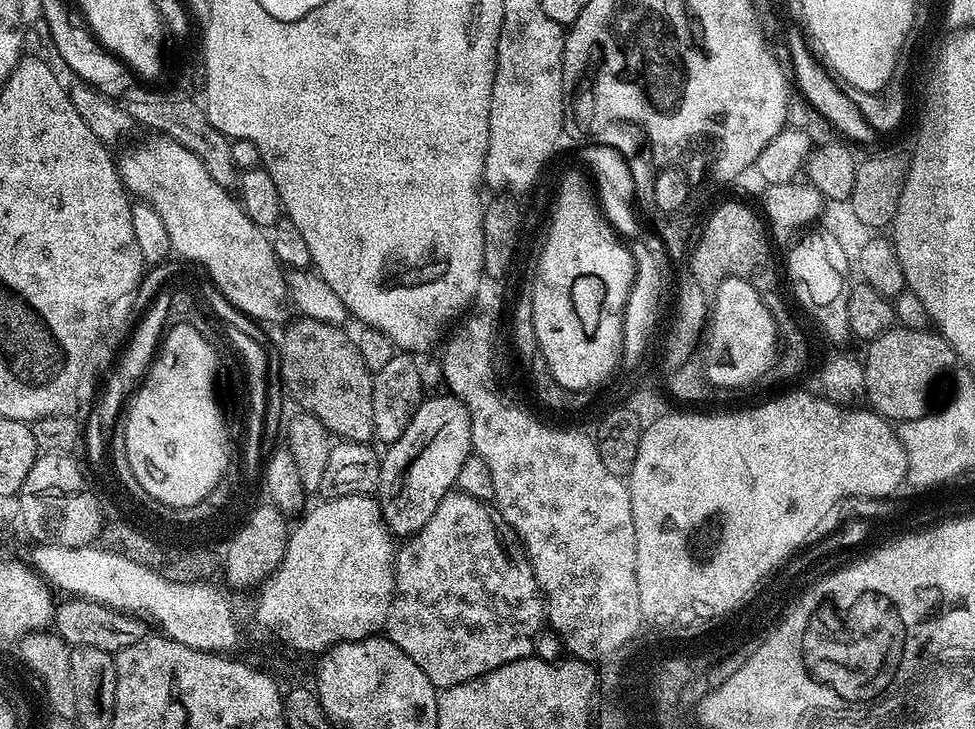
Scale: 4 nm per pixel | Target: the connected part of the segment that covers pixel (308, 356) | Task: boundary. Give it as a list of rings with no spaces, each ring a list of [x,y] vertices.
[[[300,316],[296,321],[289,326],[284,332],[284,341],[280,344],[280,376],[284,379],[284,384],[288,387],[288,392],[301,404],[303,411],[310,416],[317,416],[324,427],[328,429],[329,433],[338,435],[340,438],[347,438],[349,440],[358,440],[361,442],[368,442],[373,439],[372,434],[372,377],[373,373],[369,372],[366,362],[360,360],[360,356],[351,347],[343,346],[344,348],[336,348],[336,332],[338,332],[337,325],[327,324],[326,322],[318,322],[309,316]]]

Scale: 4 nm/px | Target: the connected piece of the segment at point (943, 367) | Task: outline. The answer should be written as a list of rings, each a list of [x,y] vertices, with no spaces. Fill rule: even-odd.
[[[893,326],[886,334],[871,341],[867,348],[868,353],[862,356],[866,374],[866,400],[889,422],[917,420],[929,415],[928,399],[931,398],[936,383],[948,371],[951,373],[958,364],[950,342],[946,342],[935,330]]]

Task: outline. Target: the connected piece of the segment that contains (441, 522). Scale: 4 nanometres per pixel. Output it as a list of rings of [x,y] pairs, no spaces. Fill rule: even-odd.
[[[459,490],[447,492],[442,498],[442,502],[438,502],[438,510],[434,510],[434,514],[430,514],[430,522],[426,522],[426,526],[422,526],[422,530],[418,530],[413,536],[407,537],[399,545],[396,553],[394,565],[396,590],[392,594],[386,635],[413,660],[414,666],[418,666],[418,670],[422,670],[422,674],[426,674],[426,678],[430,678],[430,682],[438,690],[458,686],[462,682],[470,682],[474,678],[490,674],[490,670],[498,670],[498,666],[506,666],[515,660],[525,660],[527,656],[535,653],[537,633],[546,624],[546,601],[538,582],[534,578],[534,570],[531,562],[528,561],[528,554],[523,547],[517,546],[515,543],[512,545],[500,540],[500,532],[496,529],[497,521],[494,519],[490,508],[490,513],[488,513],[488,508],[489,505],[485,501],[474,498],[465,492]]]

